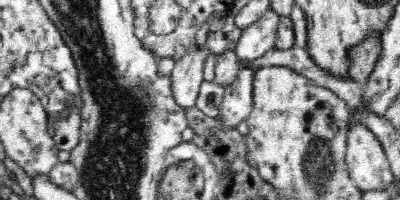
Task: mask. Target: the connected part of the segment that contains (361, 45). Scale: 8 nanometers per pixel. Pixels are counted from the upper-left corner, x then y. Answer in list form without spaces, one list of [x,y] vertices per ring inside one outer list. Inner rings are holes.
[[[367,31],[366,35],[354,45],[351,45],[344,54],[347,76],[351,81],[361,83],[364,88],[367,81],[374,74],[377,62],[383,54],[381,31]]]

